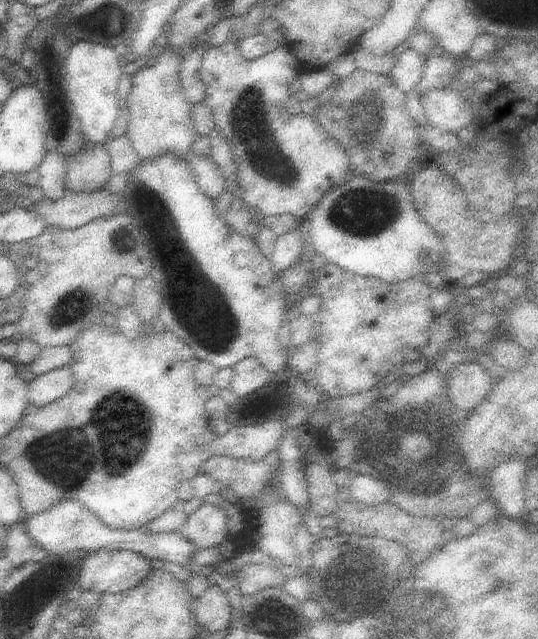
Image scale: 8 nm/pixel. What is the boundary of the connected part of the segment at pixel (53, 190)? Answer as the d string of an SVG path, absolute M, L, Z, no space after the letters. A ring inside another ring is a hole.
M48 152L42 158L42 162L35 168L37 170L37 186L41 190L43 198L58 200L64 194L64 178L66 161L60 152Z

